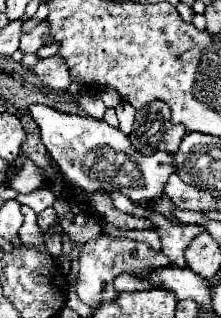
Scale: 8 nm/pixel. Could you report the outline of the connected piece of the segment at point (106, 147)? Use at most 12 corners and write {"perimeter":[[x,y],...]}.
{"perimeter":[[29,113],[73,189],[143,203],[175,173],[105,121]]}

